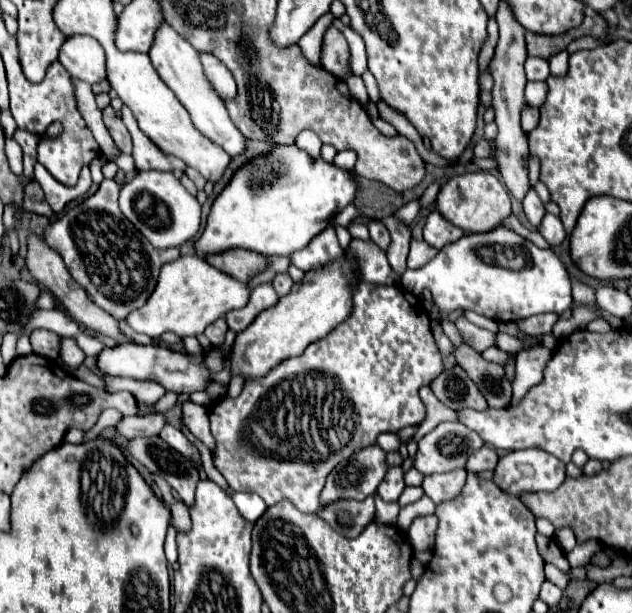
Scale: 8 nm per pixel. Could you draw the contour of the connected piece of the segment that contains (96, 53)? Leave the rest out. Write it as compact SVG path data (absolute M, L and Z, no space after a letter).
M68 37L60 47L58 61L72 77L82 79L90 85L106 77L104 49L100 49L100 43L92 37Z

